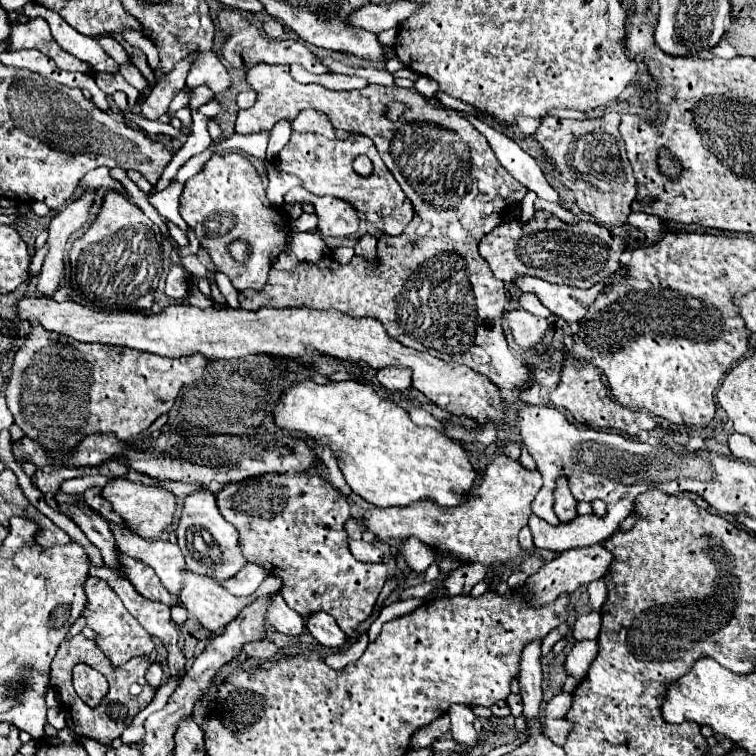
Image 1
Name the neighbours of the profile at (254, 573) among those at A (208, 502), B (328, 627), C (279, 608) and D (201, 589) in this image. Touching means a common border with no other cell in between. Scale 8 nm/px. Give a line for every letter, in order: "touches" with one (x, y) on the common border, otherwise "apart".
A: touches (235, 575)
B: apart
C: apart
D: touches (237, 595)

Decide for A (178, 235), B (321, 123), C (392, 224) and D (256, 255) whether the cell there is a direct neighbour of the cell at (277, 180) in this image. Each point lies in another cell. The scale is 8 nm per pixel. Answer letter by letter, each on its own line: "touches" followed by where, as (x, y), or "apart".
A: apart
B: apart
C: touches (288, 173)
D: touches (269, 201)

